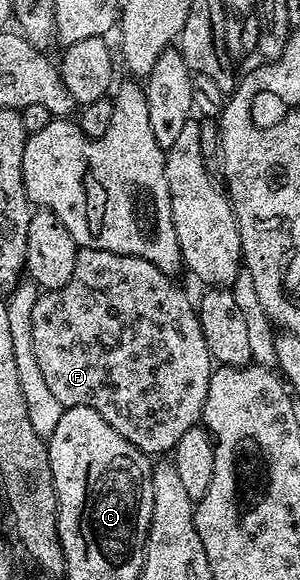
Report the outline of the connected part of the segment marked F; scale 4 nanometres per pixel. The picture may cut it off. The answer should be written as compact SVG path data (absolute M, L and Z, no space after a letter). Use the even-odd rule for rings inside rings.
M77 249L74 260L74 276L66 280L66 284L57 290L46 290L40 293L38 300L32 309L30 324L32 325L32 343L34 344L34 360L38 360L38 368L42 372L42 377L50 388L51 394L58 399L58 404L63 406L85 406L94 408L118 436L126 436L134 448L138 448L143 454L149 456L167 455L182 440L190 428L194 428L204 417L204 405L208 395L208 385L210 376L214 369L214 363L210 352L206 348L206 336L202 336L202 324L197 307L188 299L188 294L176 283L177 279L171 274L162 272L150 260L142 260L138 256L129 254L115 254L105 250L85 250Z

